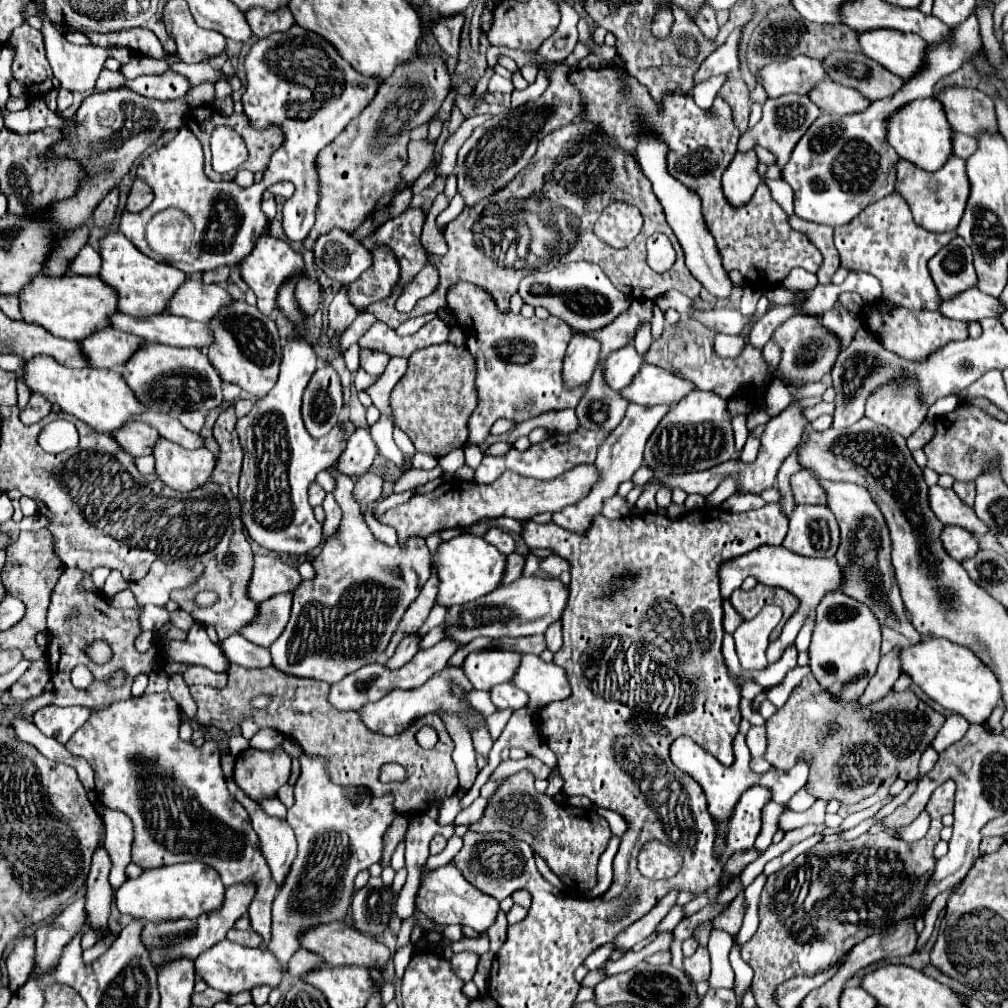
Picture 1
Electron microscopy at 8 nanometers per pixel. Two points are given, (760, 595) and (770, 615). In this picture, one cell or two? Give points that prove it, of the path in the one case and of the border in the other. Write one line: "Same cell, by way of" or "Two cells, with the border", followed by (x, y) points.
Two cells, with the border (744, 620), (755, 618), (766, 605), (779, 606), (782, 610), (782, 618), (771, 632), (770, 641)

